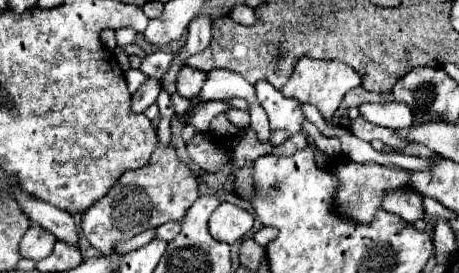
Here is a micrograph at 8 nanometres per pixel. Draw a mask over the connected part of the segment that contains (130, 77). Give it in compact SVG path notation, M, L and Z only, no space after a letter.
M129 69L125 72L125 79L128 90L131 95L133 95L133 91L136 90L136 84L142 84L148 76L142 73L139 69Z

